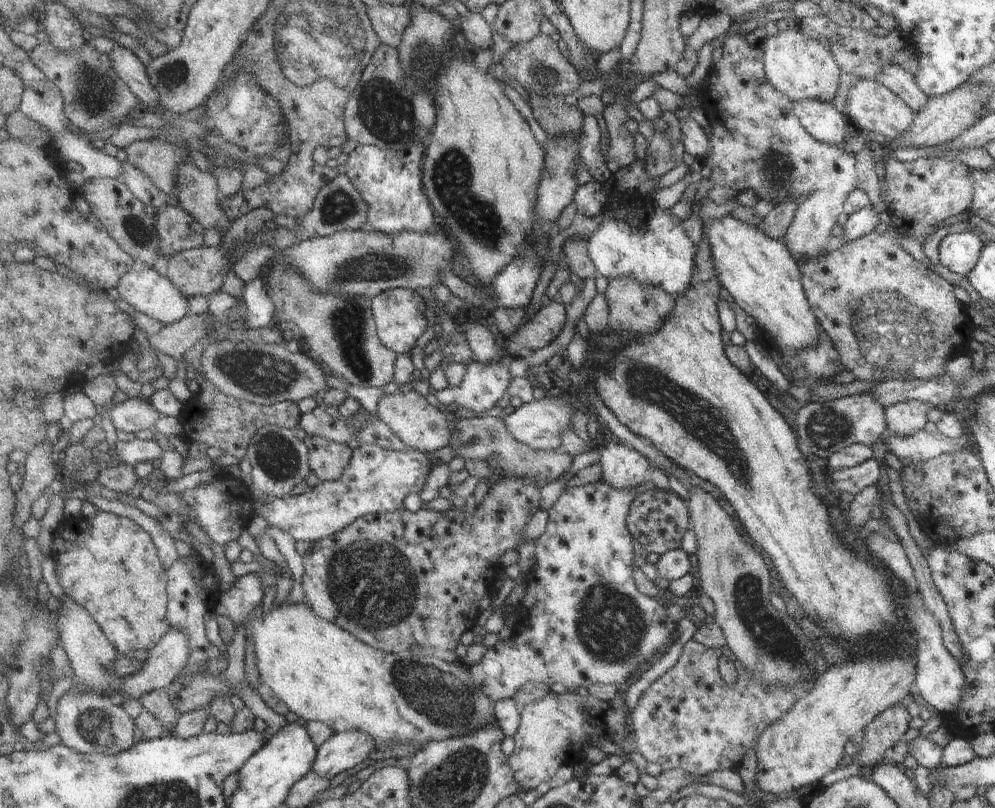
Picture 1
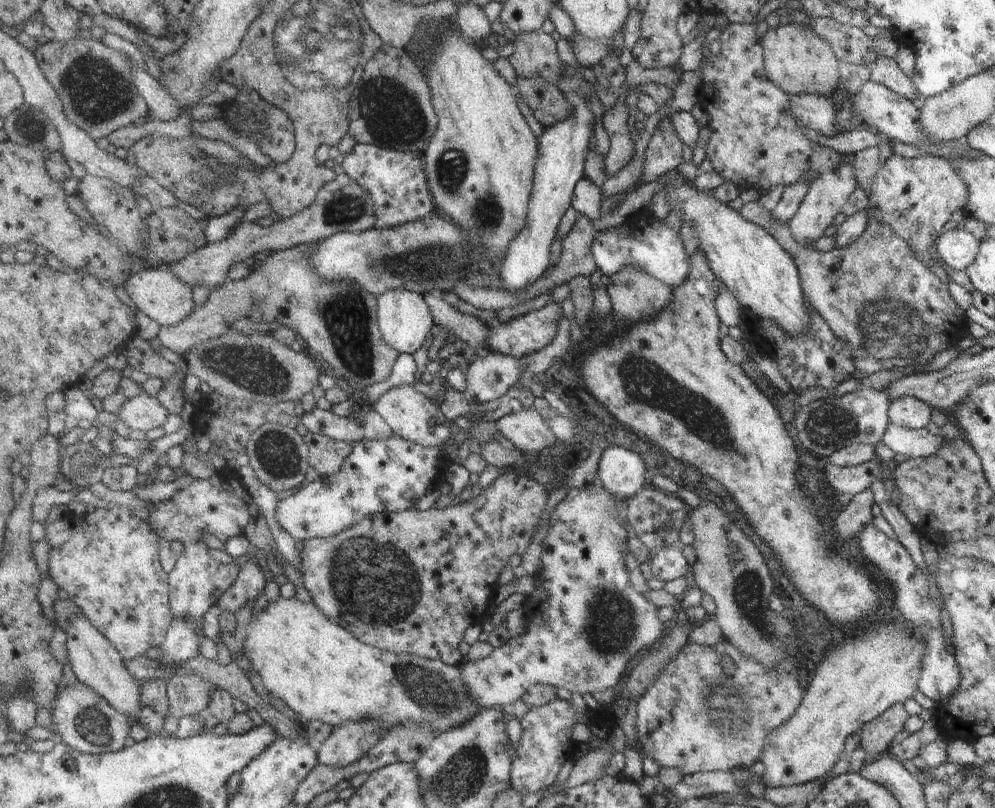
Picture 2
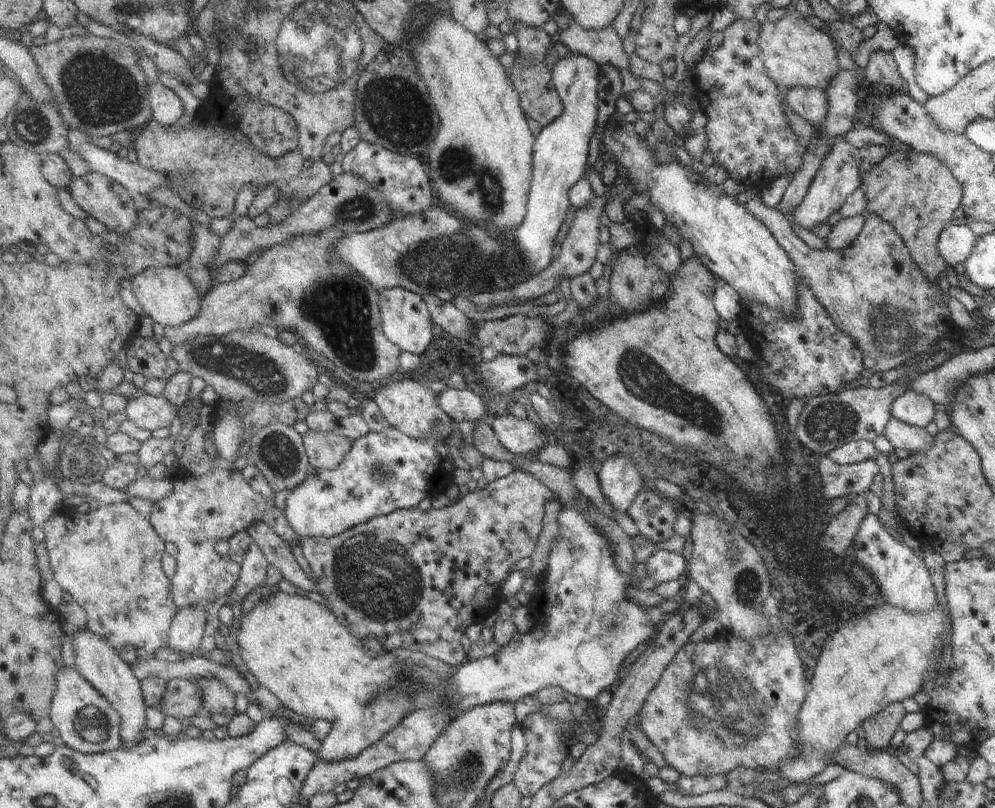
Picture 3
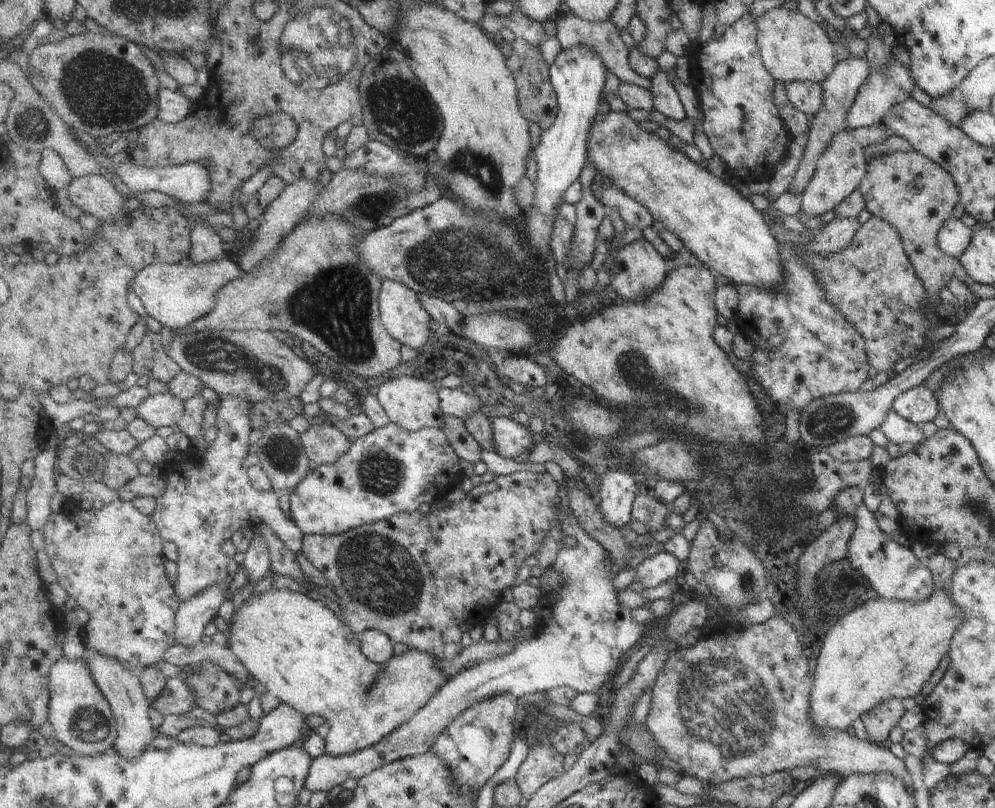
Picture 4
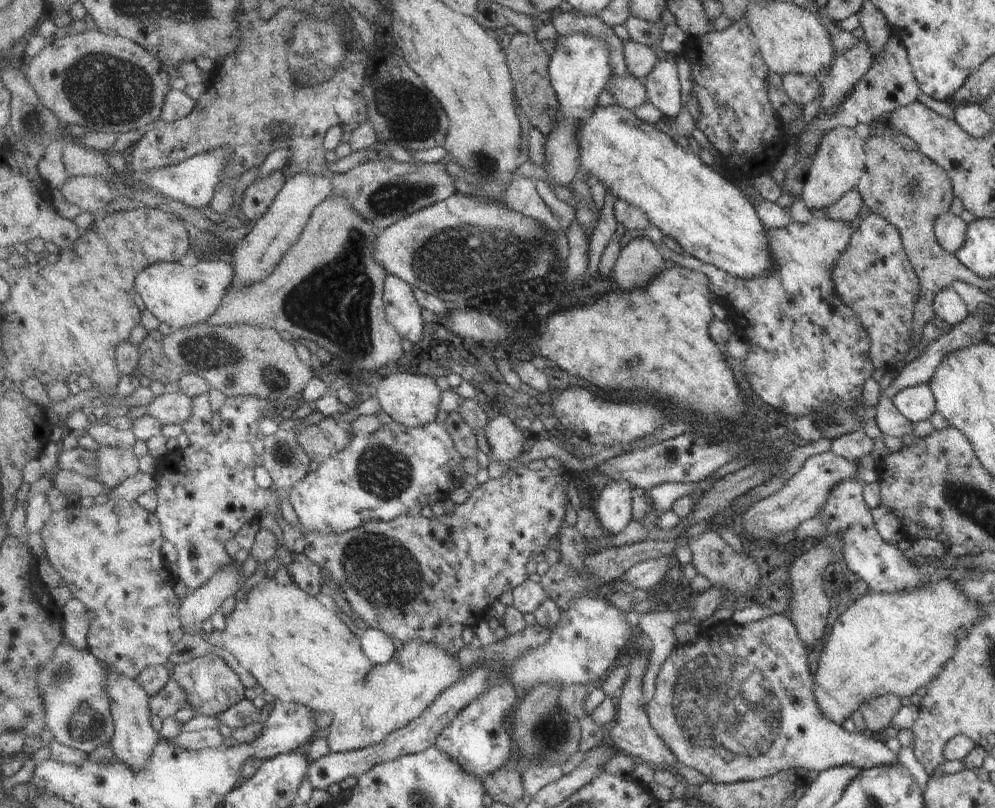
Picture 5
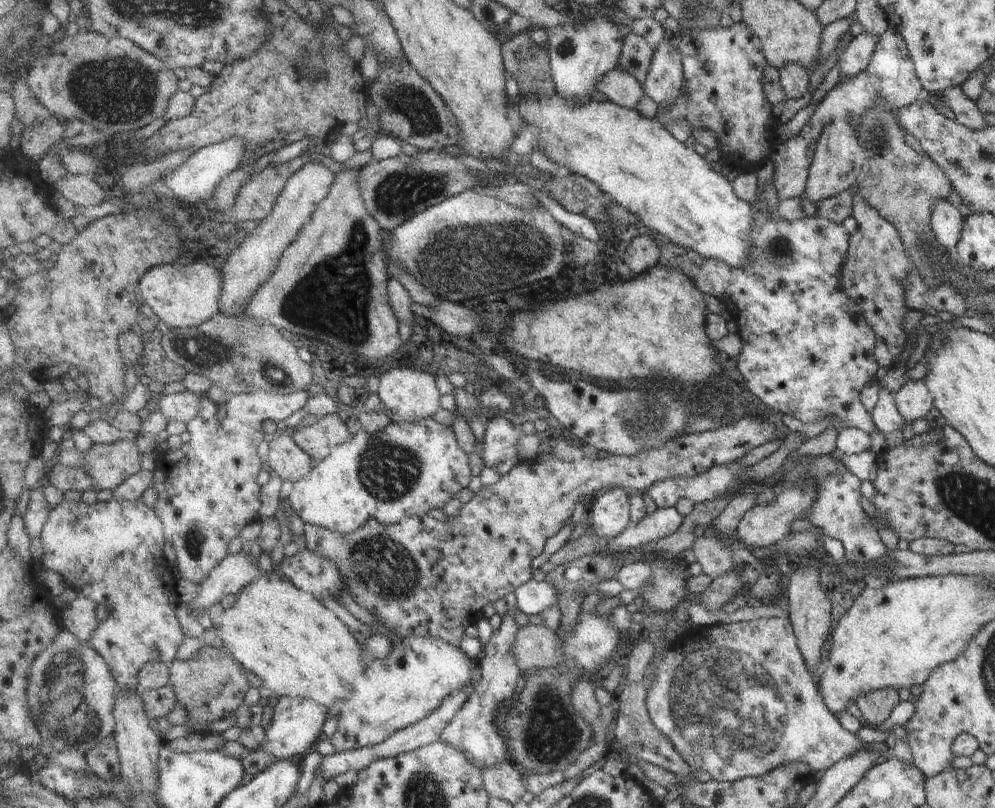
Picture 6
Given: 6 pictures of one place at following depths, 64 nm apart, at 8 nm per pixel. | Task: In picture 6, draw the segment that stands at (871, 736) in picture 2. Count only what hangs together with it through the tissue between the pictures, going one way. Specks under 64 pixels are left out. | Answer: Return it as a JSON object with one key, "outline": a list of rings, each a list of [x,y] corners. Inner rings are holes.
{"outline":[[[892,688],[872,690],[856,698],[856,705],[862,712],[864,723],[873,728],[884,723],[900,702],[899,692]]]}

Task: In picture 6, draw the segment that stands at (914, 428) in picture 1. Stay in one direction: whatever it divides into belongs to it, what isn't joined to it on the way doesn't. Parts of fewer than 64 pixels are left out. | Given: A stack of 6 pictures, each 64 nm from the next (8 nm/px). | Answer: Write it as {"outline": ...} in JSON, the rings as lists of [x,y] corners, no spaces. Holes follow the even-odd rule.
{"outline":[[[921,380],[903,384],[902,388],[892,395],[896,409],[907,422],[913,423],[920,418],[926,418],[934,408],[932,394]]]}

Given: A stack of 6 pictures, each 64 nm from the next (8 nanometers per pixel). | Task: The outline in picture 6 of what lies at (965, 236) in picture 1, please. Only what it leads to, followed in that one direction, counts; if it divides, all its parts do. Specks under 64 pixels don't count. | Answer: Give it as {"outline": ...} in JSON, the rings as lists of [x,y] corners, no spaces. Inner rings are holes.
{"outline":[[[936,200],[932,206],[930,226],[938,244],[945,250],[952,250],[962,236],[964,217],[948,200]]]}

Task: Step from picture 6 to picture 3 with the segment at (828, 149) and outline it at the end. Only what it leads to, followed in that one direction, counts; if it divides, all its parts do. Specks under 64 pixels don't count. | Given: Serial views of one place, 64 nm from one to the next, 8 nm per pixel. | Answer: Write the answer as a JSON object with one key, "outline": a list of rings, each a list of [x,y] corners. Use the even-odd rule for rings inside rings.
{"outline":[[[838,137],[834,146],[831,147],[829,153],[824,157],[823,163],[818,168],[816,176],[812,179],[802,202],[797,206],[795,213],[790,218],[792,223],[799,224],[804,228],[813,231],[813,228],[824,221],[836,211],[841,209],[841,206],[846,202],[850,196],[861,185],[861,158],[859,157],[859,150],[841,141]]]}

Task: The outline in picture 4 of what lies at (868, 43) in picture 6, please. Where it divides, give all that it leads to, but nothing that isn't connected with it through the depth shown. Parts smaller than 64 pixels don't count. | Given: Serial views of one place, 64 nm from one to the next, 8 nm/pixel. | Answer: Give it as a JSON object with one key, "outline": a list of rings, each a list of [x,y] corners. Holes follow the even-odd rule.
{"outline":[[[848,56],[846,60],[838,61],[836,66],[832,68],[830,75],[822,82],[821,88],[823,89],[824,104],[820,108],[820,112],[811,121],[811,129],[809,130],[810,136],[808,137],[808,144],[804,149],[804,155],[796,170],[796,176],[794,180],[788,186],[787,192],[793,194],[804,193],[810,178],[812,178],[816,166],[818,164],[818,158],[826,152],[828,144],[832,138],[836,138],[838,132],[842,130],[849,130],[848,124],[846,124],[846,112],[848,108],[852,108],[856,96],[862,87],[862,84],[866,82],[866,78],[869,76],[868,61],[865,58],[856,58],[856,56]]]}

